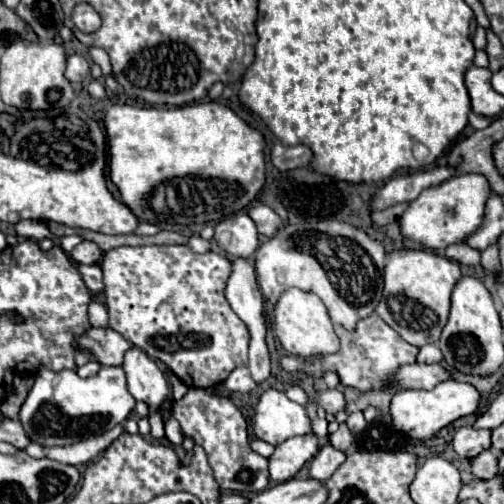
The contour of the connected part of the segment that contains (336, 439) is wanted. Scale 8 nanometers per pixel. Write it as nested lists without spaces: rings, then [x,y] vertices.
[[[345,423],[339,425],[339,429],[331,435],[331,445],[333,445],[335,449],[339,449],[339,451],[347,451],[347,449],[351,447],[351,443],[353,443],[353,435],[349,433],[347,425],[345,425]]]

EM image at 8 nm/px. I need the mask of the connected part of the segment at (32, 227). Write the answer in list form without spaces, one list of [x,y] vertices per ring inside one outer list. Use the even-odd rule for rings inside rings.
[[[19,221],[15,225],[17,235],[25,237],[25,239],[35,239],[35,241],[43,241],[43,239],[53,239],[53,233],[47,229],[45,223],[37,223],[37,221]]]

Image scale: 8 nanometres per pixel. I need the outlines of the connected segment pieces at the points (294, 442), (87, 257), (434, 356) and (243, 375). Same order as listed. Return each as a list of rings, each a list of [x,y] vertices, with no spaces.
[[[313,433],[291,437],[275,447],[275,453],[269,457],[269,477],[275,483],[283,483],[295,477],[295,473],[317,453],[319,443]]]
[[[83,241],[71,251],[71,259],[81,265],[93,265],[93,263],[101,261],[101,257],[103,257],[101,249],[91,241]]]
[[[435,343],[433,345],[423,345],[419,349],[417,361],[419,363],[439,363],[439,361],[443,361],[443,353],[441,353],[441,349]]]
[[[237,367],[237,369],[225,379],[223,385],[225,385],[225,389],[229,389],[229,391],[233,391],[233,393],[247,393],[247,391],[251,391],[257,383],[251,379],[247,367]]]

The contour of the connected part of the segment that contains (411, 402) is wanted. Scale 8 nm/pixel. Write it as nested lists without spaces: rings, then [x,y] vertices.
[[[443,381],[441,385],[433,387],[431,391],[421,391],[421,389],[403,389],[399,391],[393,401],[391,401],[391,415],[393,415],[393,425],[399,431],[405,431],[411,437],[417,439],[429,439],[437,435],[443,427],[449,423],[457,421],[459,417],[471,415],[479,409],[479,391],[471,383],[461,383],[461,381]]]

